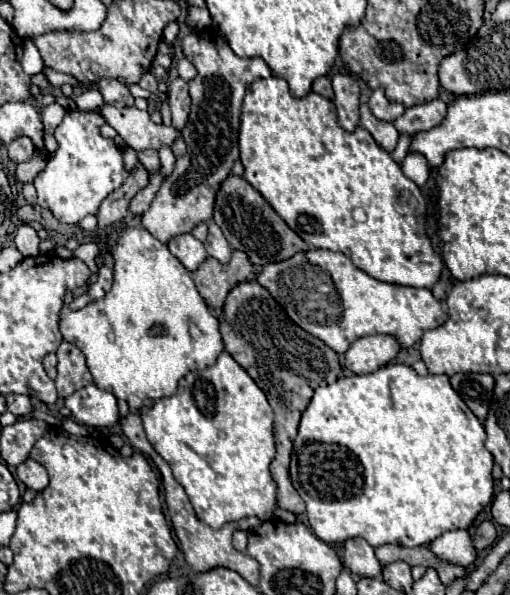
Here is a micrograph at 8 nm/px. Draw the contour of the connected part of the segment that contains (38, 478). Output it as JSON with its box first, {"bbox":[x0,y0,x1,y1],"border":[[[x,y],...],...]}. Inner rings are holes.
{"bbox":[16,458,48,492],"border":[[[28,458],[26,462],[22,462],[16,468],[16,474],[18,474],[20,482],[24,482],[26,488],[30,488],[34,492],[42,492],[48,486],[48,472],[44,470],[42,464],[34,462],[32,458]]]}

